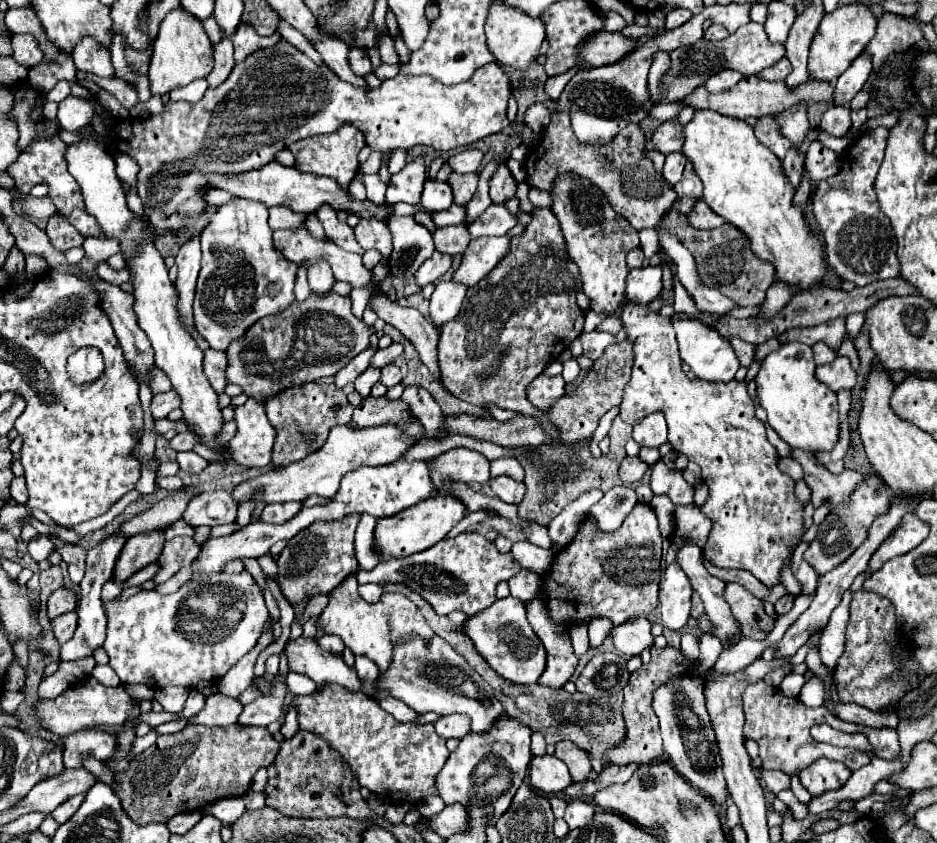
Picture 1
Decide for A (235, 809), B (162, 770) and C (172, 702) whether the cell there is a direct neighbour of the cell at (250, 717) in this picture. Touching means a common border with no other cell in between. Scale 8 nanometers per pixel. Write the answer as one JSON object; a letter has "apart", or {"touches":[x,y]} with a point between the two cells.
{"A":"apart","B":{"touches":[251,725]},"C":"apart"}

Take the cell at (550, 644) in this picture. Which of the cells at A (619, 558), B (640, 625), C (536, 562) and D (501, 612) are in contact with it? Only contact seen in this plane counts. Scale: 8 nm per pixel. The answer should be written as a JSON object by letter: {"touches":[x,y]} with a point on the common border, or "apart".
{"A":{"touches":[548,615]},"B":"apart","C":"apart","D":{"touches":[538,638]}}

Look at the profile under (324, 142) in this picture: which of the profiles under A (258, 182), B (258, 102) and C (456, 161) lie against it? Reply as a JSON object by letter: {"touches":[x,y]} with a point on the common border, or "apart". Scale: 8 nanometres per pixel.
{"A":{"touches":[321,175]},"B":{"touches":[333,131]},"C":"apart"}

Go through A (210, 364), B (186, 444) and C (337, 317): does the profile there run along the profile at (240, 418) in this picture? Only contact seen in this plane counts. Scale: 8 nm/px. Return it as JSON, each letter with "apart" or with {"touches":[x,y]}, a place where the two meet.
{"A":"apart","B":"apart","C":{"touches":[256,398]}}

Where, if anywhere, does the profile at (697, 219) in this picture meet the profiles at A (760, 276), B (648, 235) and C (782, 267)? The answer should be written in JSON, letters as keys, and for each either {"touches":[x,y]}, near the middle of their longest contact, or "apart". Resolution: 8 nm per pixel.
{"A":{"touches":[701,228]},"B":"apart","C":{"touches":[712,209]}}

